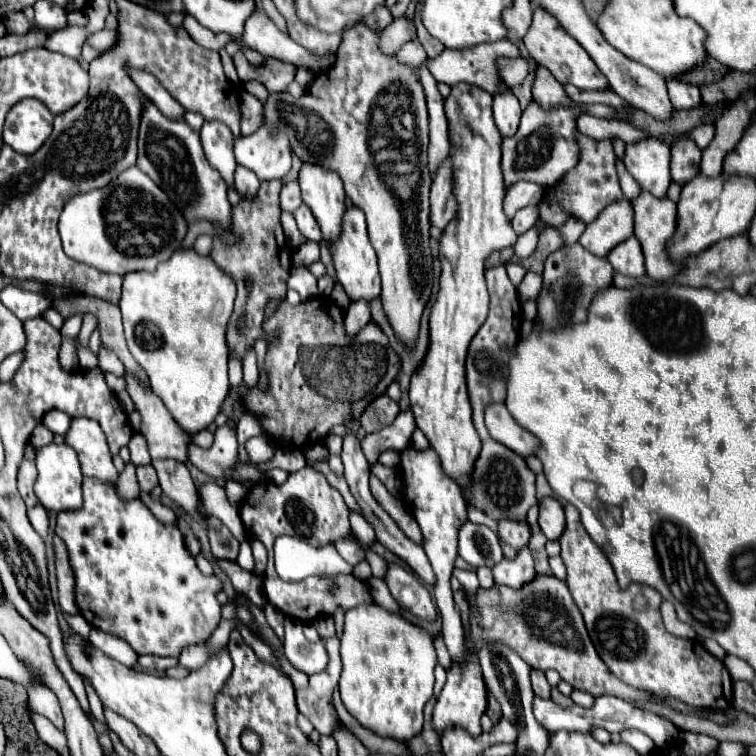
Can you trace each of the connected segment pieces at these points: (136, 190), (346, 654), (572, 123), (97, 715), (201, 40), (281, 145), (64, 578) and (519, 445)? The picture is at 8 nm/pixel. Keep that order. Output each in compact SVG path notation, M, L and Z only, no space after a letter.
M130 167L116 177L114 187L74 195L58 221L64 253L106 273L126 275L130 271L154 271L158 263L170 259L186 237L188 223L168 195L148 179L138 167Z
M360 605L356 609L346 611L344 619L344 635L340 639L340 655L342 655L342 675L340 675L340 699L346 711L358 719L358 723L380 737L390 737L394 741L406 743L414 735L422 731L424 723L424 705L432 697L434 689L434 667L436 667L436 651L430 635L404 617L390 613L378 605Z
M530 101L528 107L522 113L522 121L518 127L518 133L514 137L508 137L502 141L502 173L504 173L504 183L518 183L522 179L534 181L540 187L550 187L570 171L570 167L576 167L578 163L578 143L576 143L576 119L586 113L578 105L556 105L552 109L542 109L536 101Z
M90 683L86 685L86 691L88 691L88 701L90 701L90 711L92 711L94 719L96 719L96 721L100 721L102 725L106 725L106 721L104 721L104 707L102 707L102 703L100 703L98 695L94 693L94 689L90 689Z
M186 15L186 17L184 17L184 25L182 25L182 27L186 29L186 33L188 33L198 45L202 45L202 47L206 47L206 49L212 49L212 51L224 49L224 45L230 41L228 35L216 35L216 33L212 33L210 29L202 27L192 15Z
M260 127L248 137L234 141L236 163L254 171L260 181L282 179L290 171L292 149L282 131L274 133L272 127Z
M52 535L52 547L56 557L56 579L58 579L58 603L68 615L76 615L78 607L74 603L74 575L68 563L68 553L58 535Z
M504 403L486 405L484 421L486 421L490 435L498 443L504 443L508 449L512 449L514 453L518 453L522 457L534 455L534 451L538 447L538 439L534 435L530 435L526 429L518 427L518 423L514 423L514 419L506 411Z

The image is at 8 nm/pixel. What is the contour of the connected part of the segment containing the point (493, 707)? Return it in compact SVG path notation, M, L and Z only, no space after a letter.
M488 695L488 705L486 705L486 715L492 719L492 723L496 725L498 723L498 719L502 719L502 707L498 707L498 701L492 697L492 695Z

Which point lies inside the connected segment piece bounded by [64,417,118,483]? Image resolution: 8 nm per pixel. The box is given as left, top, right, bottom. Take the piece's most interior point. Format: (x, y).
(86, 438)

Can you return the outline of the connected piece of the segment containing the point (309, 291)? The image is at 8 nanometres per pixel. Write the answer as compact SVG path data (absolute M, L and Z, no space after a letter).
M296 267L290 273L290 281L288 287L298 291L298 295L302 297L302 301L306 299L314 299L318 297L318 287L316 287L316 277L306 269L306 267Z

